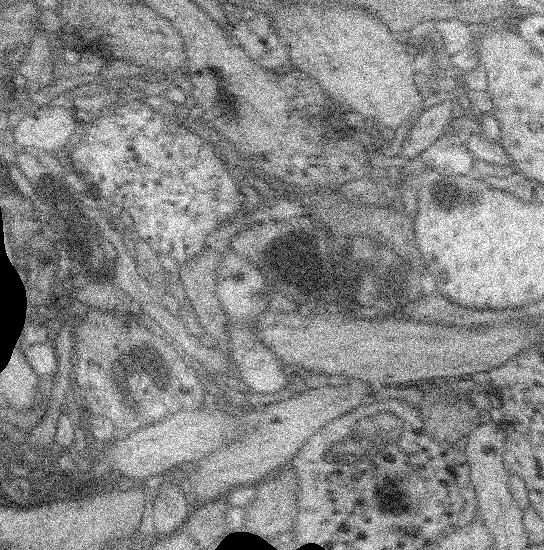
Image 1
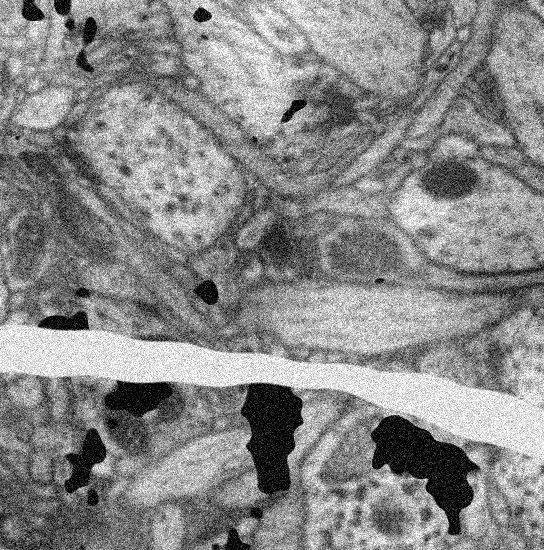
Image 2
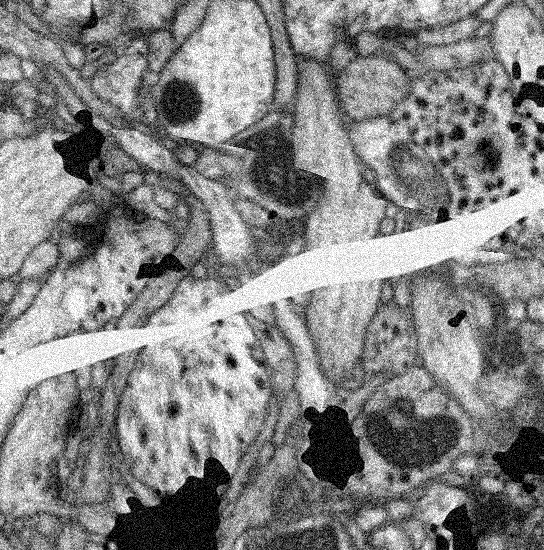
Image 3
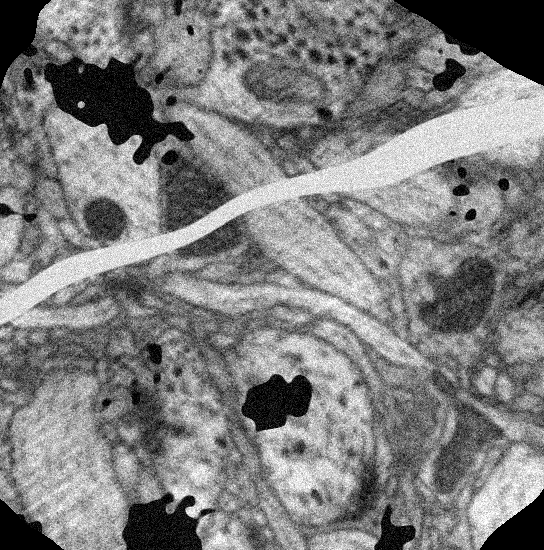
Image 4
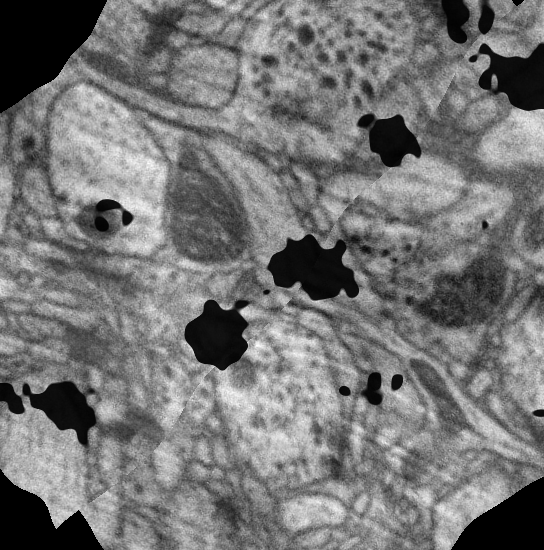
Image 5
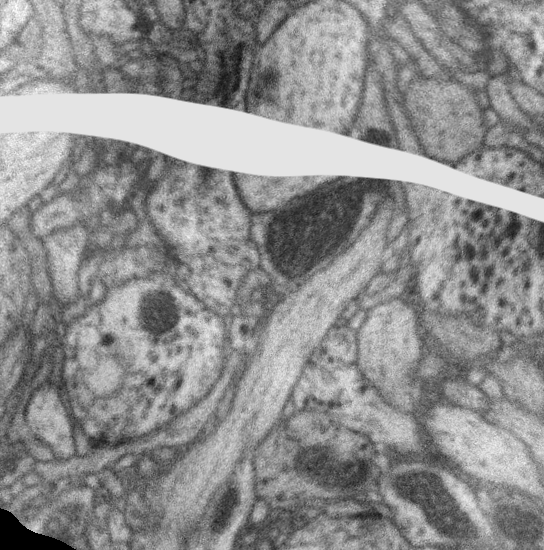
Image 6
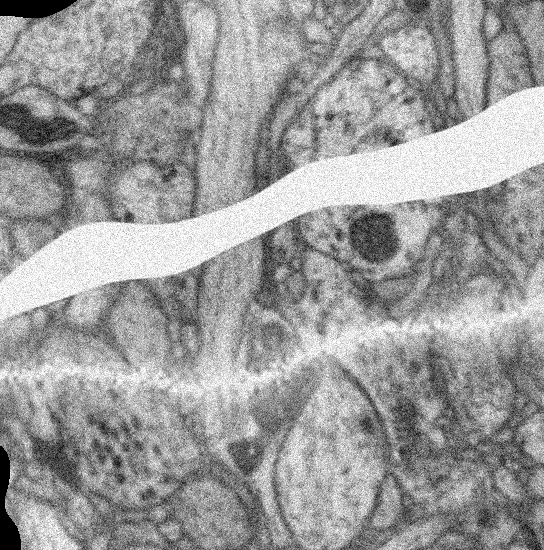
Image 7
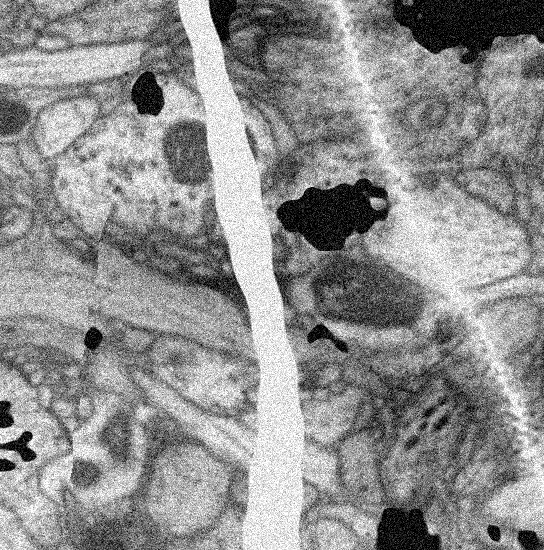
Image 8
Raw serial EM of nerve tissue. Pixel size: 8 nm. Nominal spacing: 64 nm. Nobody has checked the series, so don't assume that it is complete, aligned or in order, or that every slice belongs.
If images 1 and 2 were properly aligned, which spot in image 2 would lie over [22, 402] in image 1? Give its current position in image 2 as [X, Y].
[18, 442]

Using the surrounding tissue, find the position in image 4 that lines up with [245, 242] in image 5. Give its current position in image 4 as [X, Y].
[249, 232]

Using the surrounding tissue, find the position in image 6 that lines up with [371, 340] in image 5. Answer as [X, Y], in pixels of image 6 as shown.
[236, 428]

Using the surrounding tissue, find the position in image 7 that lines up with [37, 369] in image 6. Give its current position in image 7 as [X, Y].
[443, 84]

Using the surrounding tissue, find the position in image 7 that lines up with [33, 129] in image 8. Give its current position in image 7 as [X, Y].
[410, 25]

